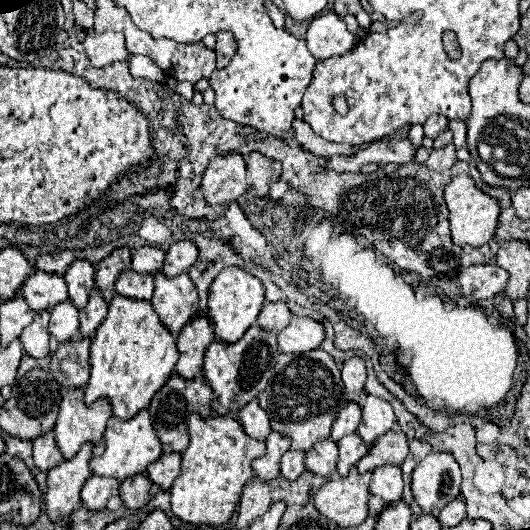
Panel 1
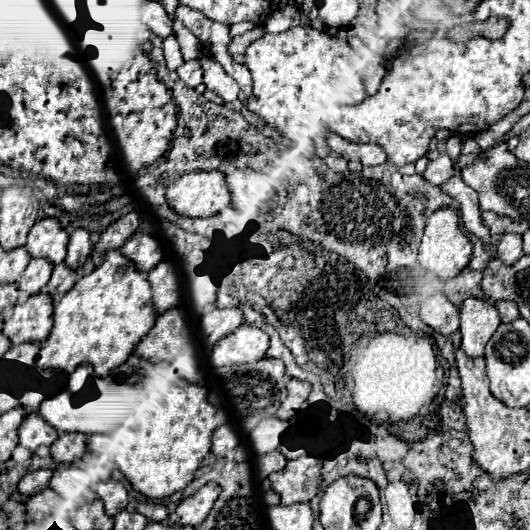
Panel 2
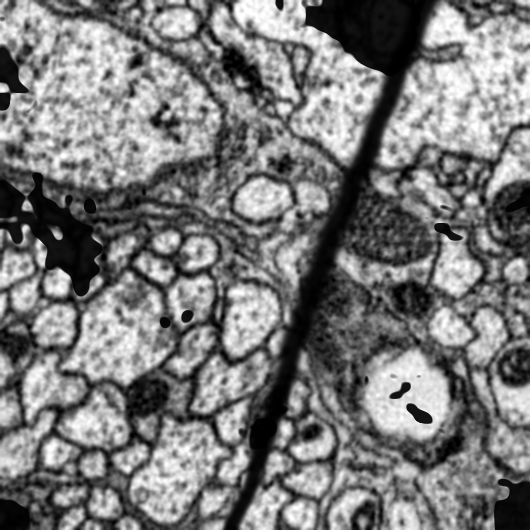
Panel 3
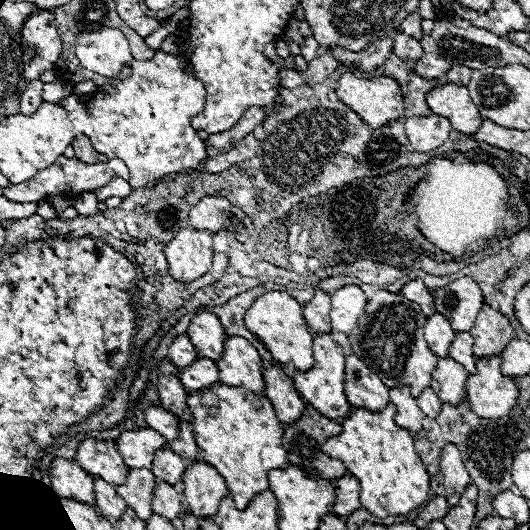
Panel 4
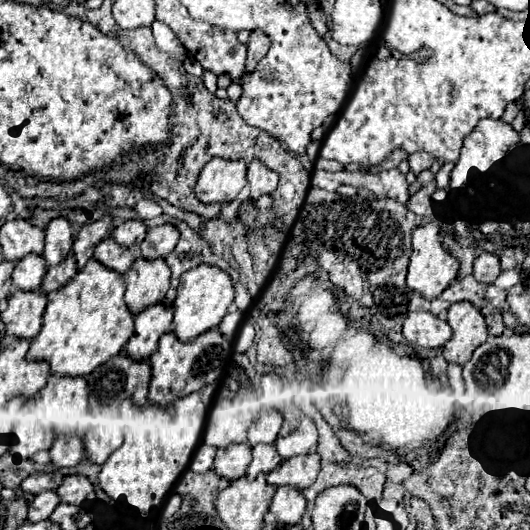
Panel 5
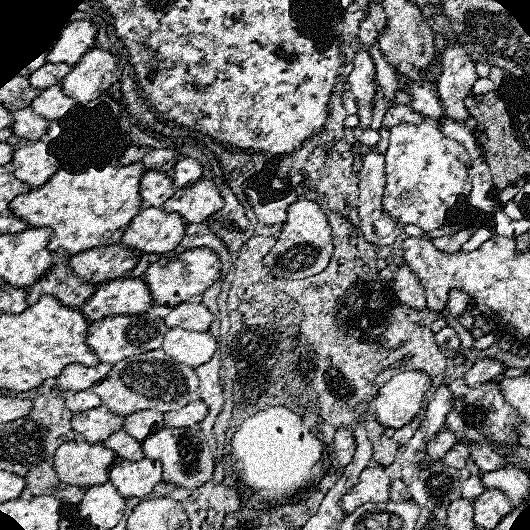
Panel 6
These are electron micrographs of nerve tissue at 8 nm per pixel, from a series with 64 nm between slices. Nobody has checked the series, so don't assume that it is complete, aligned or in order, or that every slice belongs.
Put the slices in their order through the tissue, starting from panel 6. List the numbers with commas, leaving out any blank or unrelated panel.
6, 2, 4, 3, 5, 1

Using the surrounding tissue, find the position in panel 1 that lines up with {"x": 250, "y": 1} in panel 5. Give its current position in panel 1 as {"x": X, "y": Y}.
{"x": 204, "y": 7}

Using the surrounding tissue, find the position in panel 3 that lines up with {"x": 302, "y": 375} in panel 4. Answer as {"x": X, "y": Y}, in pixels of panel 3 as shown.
{"x": 214, "y": 365}

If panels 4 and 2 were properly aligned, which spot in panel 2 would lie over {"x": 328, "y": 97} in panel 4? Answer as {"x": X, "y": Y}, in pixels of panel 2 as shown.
{"x": 428, "y": 206}

